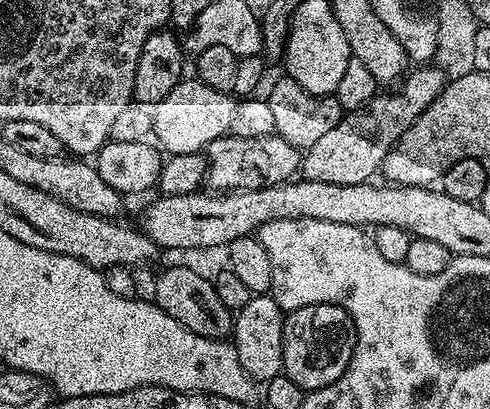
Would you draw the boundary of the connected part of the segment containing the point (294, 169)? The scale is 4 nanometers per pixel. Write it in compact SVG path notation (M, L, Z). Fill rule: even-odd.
M229 133L210 141L206 149L206 183L216 193L253 191L286 183L301 170L301 156L301 148L290 145L290 141L275 133L249 139Z

